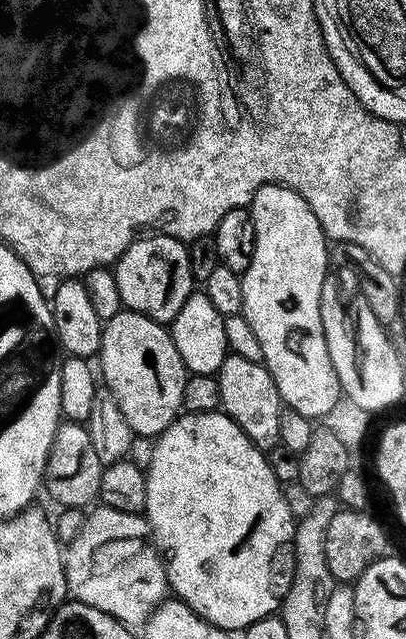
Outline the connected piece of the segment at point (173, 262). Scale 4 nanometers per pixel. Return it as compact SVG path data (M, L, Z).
M155 232L132 242L113 269L124 307L149 316L155 322L170 324L177 312L181 312L181 304L193 293L187 246L167 234Z

